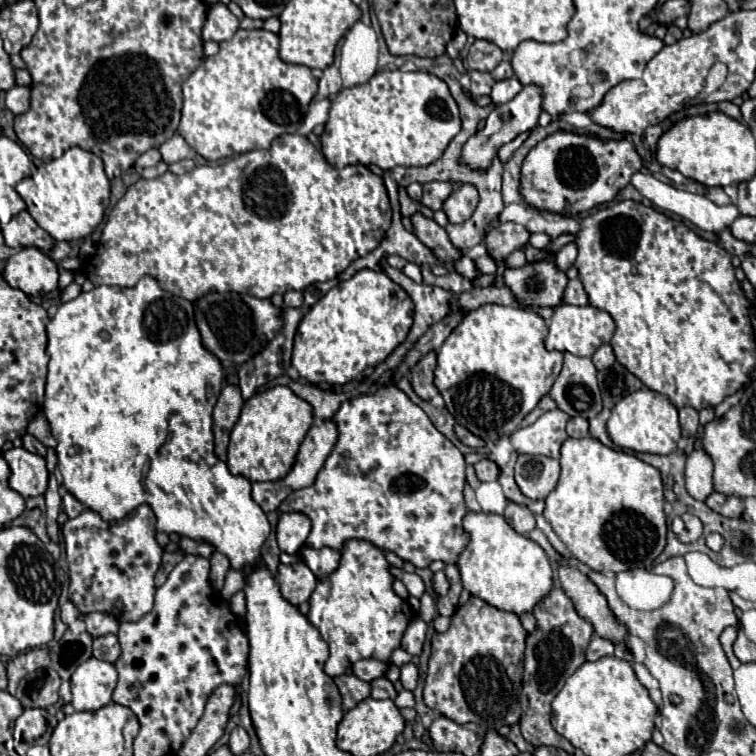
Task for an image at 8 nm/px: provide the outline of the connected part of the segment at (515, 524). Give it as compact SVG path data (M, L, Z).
M514 501L508 503L506 511L504 511L504 519L512 525L512 529L516 529L518 533L530 533L534 527L536 527L536 521L534 521L534 515L528 507L524 505L518 505Z

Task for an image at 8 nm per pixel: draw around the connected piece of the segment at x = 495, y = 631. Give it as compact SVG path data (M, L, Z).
M470 597L468 603L454 611L448 631L432 635L432 653L424 683L426 705L456 723L476 723L482 729L500 729L502 725L518 723L522 715L520 693L524 673L524 643L526 631L514 613L500 613L500 609L484 605L484 601L478 597Z

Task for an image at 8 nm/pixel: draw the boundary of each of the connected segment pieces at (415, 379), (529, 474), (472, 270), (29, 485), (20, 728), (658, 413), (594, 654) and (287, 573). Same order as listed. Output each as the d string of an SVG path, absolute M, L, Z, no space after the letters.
M432 351L424 355L410 371L412 389L424 401L430 401L434 395L438 395L438 389L434 387L434 367L436 367L436 353Z
M518 455L516 483L530 499L546 499L560 477L560 463L544 455Z
M462 257L462 259L460 259L460 265L456 265L456 271L458 271L460 275L464 275L466 279L472 279L472 277L478 275L478 271L476 271L476 267L474 267L474 263L472 263L470 257Z
M10 449L4 453L10 465L10 487L24 499L44 495L48 487L48 471L44 457L36 457L26 449Z
M24 709L24 713L16 719L14 733L26 743L34 743L44 731L46 731L46 711L44 709Z
M640 389L636 393L630 393L628 397L620 399L612 415L608 419L608 435L614 441L616 447L632 449L638 453L654 453L654 455L668 455L678 449L678 441L682 437L682 429L678 423L678 411L670 403L668 397L652 391L652 389Z
M592 637L590 645L586 649L586 659L588 661L598 661L604 655L614 655L614 645L610 641L604 641L602 637Z
M292 563L292 565L278 565L278 575L276 581L280 585L282 597L292 603L292 605L302 605L310 599L316 579L314 573L302 563Z

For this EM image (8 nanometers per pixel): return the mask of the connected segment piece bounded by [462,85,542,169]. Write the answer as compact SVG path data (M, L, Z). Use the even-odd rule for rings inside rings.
M526 85L510 103L496 105L492 109L492 113L486 119L486 127L466 141L466 145L462 149L462 163L468 165L468 167L486 169L490 165L492 157L498 153L500 145L512 141L518 133L522 133L522 131L532 129L532 127L538 125L540 111L542 111L542 89L538 85Z

